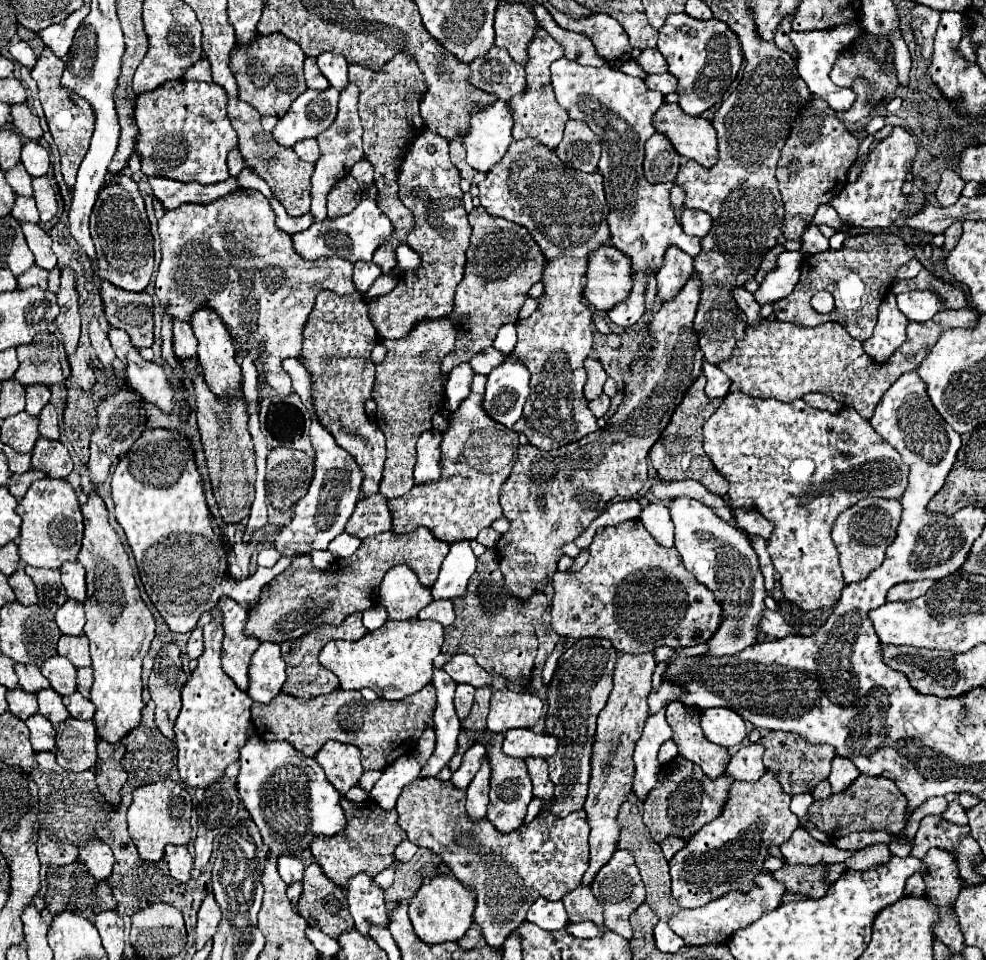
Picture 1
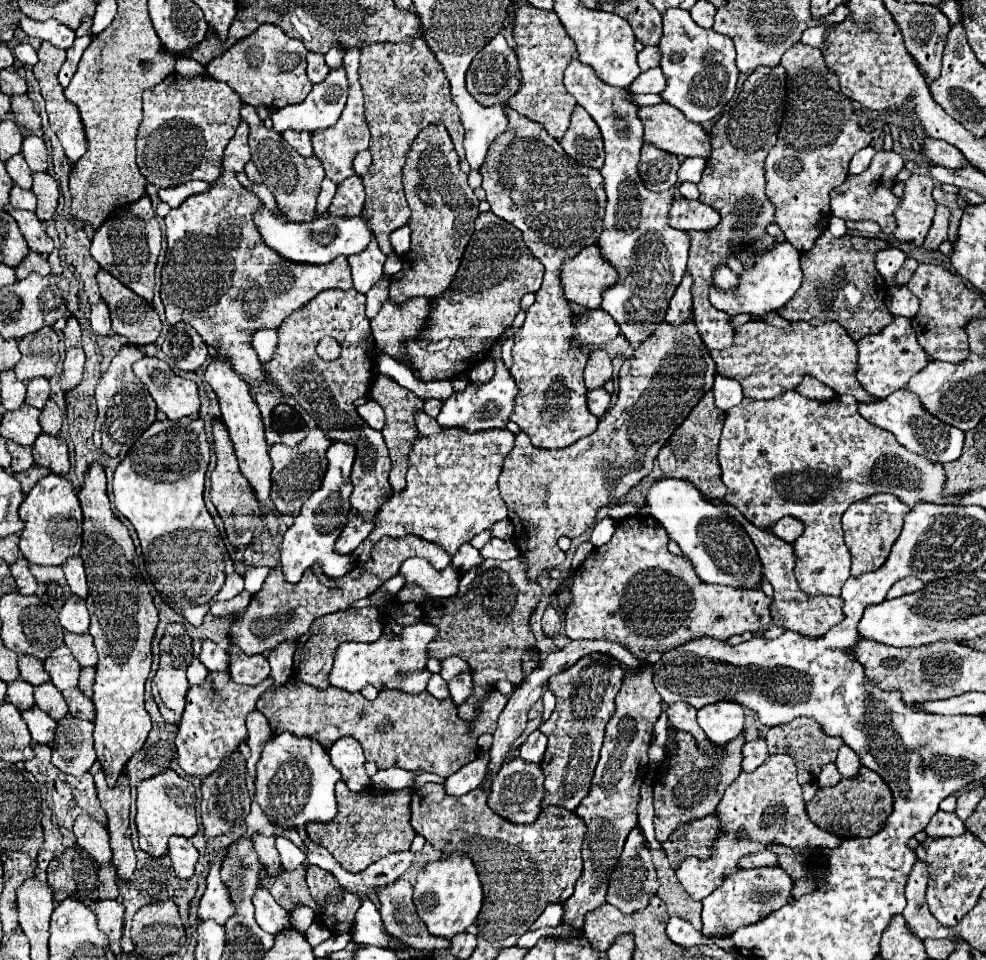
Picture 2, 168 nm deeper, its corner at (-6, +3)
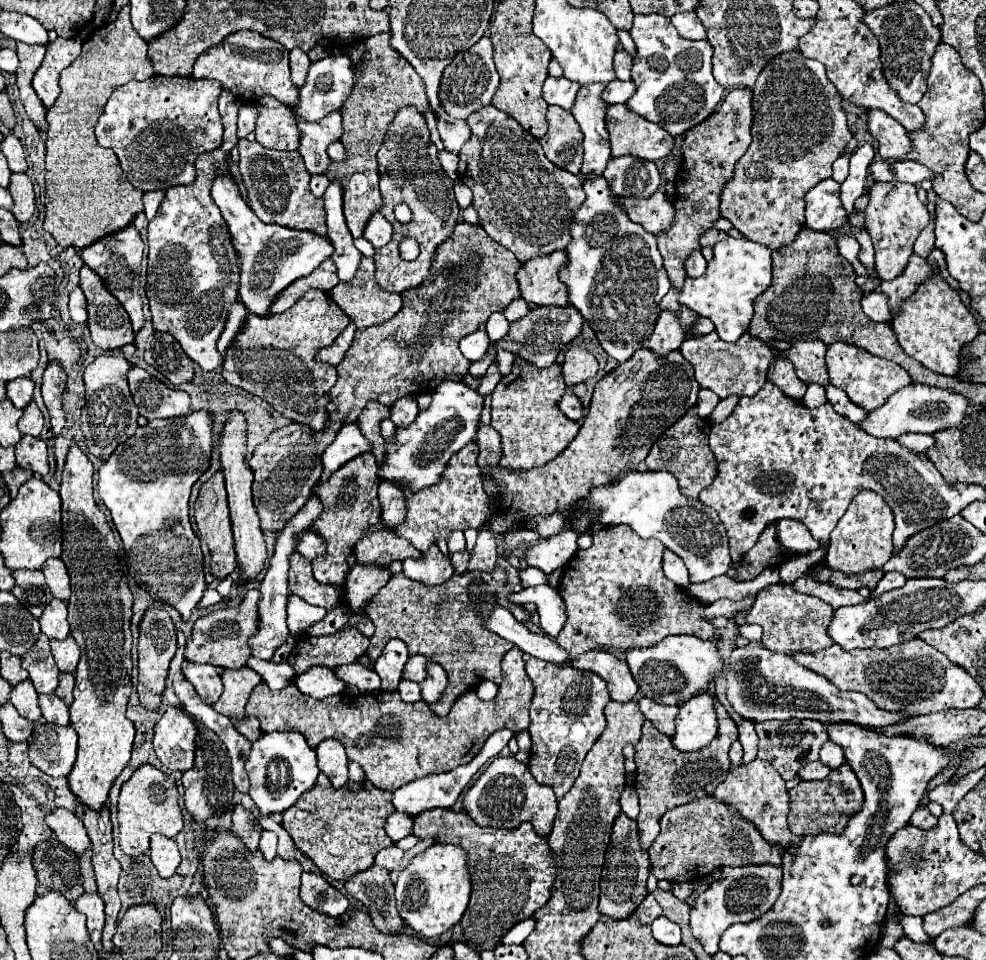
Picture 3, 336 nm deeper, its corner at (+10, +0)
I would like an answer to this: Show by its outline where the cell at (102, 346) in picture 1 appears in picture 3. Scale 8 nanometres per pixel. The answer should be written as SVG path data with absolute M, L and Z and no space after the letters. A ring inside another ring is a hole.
M74 288L70 292L70 316L76 324L86 324L88 312L86 312L86 300L80 288Z

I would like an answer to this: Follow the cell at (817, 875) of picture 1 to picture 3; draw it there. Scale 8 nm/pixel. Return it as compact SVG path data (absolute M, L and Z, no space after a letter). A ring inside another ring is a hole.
M704 796L692 804L668 810L660 818L660 834L648 850L654 874L658 880L684 882L702 880L716 866L746 866L746 864L772 864L782 866L784 850L770 846L754 824L744 822L732 808L716 802L714 796Z

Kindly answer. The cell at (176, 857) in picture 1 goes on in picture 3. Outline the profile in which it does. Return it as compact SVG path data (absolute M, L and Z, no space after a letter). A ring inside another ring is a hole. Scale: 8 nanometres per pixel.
M154 834L150 838L150 858L162 878L170 878L180 866L180 852L172 838Z

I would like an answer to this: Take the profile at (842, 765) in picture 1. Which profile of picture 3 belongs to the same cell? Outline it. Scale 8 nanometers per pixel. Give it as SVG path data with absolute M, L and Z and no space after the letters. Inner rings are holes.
M826 742L822 748L820 748L820 760L822 764L826 764L828 768L840 768L840 764L844 764L844 752L838 744L834 742Z

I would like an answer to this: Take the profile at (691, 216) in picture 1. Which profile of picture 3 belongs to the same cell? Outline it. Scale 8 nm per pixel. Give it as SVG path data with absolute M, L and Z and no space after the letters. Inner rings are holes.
M656 190L646 200L624 198L622 206L628 212L630 220L644 224L644 228L652 234L668 230L668 224L672 224L672 220L676 218L676 210L672 208L672 202L664 196L662 190Z

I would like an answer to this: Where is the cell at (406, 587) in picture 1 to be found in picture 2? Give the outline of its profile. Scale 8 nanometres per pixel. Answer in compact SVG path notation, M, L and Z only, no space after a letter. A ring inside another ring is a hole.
M420 557L406 559L400 567L400 575L406 577L406 585L416 583L424 587L424 591L434 599L454 597L460 585L460 573L452 567L452 563L446 569L438 571L426 559Z

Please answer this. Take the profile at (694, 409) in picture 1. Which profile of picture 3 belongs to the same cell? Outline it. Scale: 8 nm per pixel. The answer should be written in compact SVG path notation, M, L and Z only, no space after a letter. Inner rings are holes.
M692 406L674 426L670 426L652 446L646 456L648 470L666 470L676 476L680 482L680 490L686 498L698 500L698 494L714 480L716 476L716 458L708 446L708 432L712 424L706 418L700 418L696 408Z

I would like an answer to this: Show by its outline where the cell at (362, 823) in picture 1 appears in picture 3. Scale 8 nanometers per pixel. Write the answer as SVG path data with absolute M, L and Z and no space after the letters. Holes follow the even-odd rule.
M320 774L312 792L306 792L292 808L284 812L284 828L296 846L330 878L346 882L356 872L372 866L378 850L394 842L386 834L386 818L394 814L392 792L378 790L372 782L346 782L340 790Z

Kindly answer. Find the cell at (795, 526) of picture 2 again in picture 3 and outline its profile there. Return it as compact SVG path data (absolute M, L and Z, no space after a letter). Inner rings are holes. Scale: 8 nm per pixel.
M778 520L776 540L778 544L794 552L810 552L820 548L820 542L812 540L812 536L808 534L808 528L798 520Z

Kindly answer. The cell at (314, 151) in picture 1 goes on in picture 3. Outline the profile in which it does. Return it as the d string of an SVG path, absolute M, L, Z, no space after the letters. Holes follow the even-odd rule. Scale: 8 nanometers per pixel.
M264 96L258 102L260 116L256 120L256 140L272 150L296 150L300 132L292 116L292 108Z

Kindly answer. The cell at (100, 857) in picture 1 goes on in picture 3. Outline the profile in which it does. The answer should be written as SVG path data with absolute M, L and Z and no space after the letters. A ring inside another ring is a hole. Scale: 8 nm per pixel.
M58 808L52 814L48 814L46 822L52 828L52 832L58 836L58 840L64 846L68 846L70 850L74 850L78 856L90 848L88 832L86 832L82 820L78 818L78 814L70 812L66 808Z

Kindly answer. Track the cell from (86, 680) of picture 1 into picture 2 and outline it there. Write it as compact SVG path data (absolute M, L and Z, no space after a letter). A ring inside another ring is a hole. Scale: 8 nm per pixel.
M84 667L82 673L80 673L80 681L78 681L78 689L86 695L86 697L92 697L92 685L94 685L94 673L96 669L94 667Z

